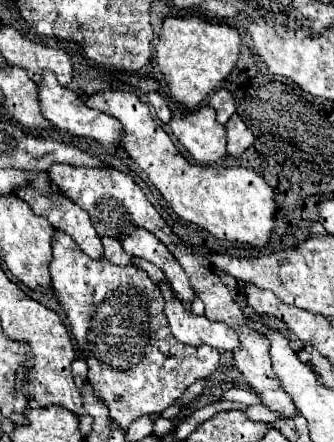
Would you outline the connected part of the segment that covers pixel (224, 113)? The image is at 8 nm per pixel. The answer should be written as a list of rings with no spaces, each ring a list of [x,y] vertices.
[[[220,88],[214,92],[214,96],[210,98],[210,106],[218,112],[218,122],[226,124],[230,120],[230,116],[236,112],[236,104],[232,94],[226,88]]]

